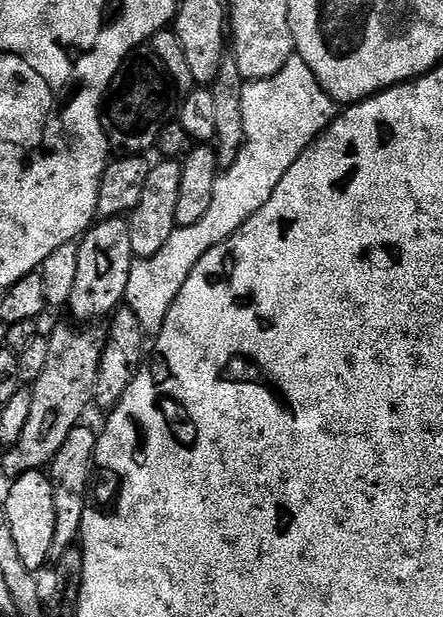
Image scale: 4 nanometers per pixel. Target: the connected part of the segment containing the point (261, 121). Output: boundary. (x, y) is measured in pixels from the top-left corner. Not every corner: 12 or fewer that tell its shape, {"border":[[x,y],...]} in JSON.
{"border":[[297,53],[247,82],[246,142],[208,213],[135,259],[124,303],[161,333],[208,249],[336,118]]}

